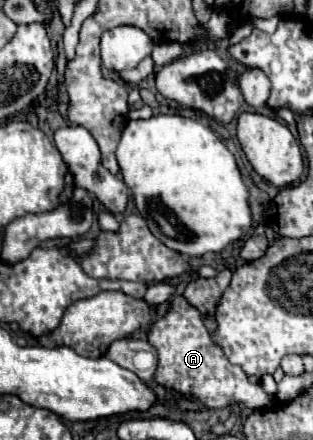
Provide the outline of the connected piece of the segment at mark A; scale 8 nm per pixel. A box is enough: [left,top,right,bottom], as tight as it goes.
[149,296,275,408]

